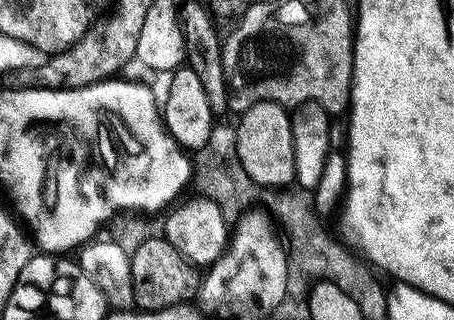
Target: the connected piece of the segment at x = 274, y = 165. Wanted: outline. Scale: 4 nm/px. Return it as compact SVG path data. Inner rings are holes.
M256 102L250 109L241 113L237 118L235 127L236 154L247 171L248 178L259 189L282 188L285 184L295 183L294 171L296 170L296 158L292 146L292 126L290 125L291 113L276 102Z

